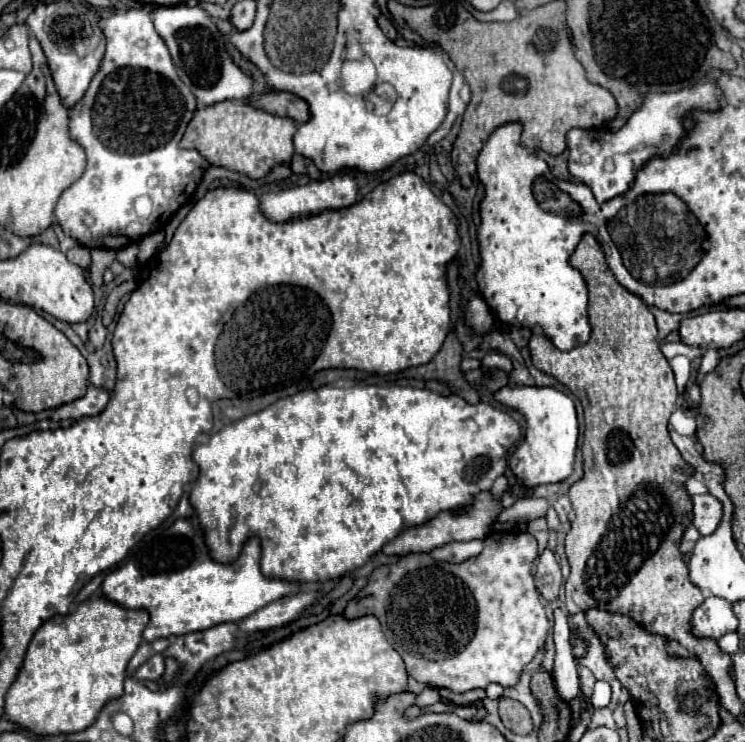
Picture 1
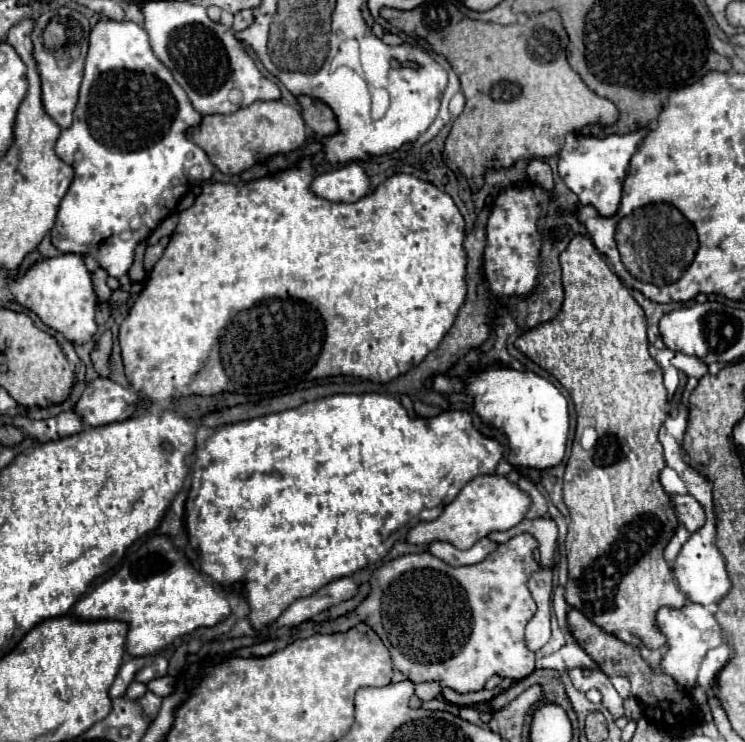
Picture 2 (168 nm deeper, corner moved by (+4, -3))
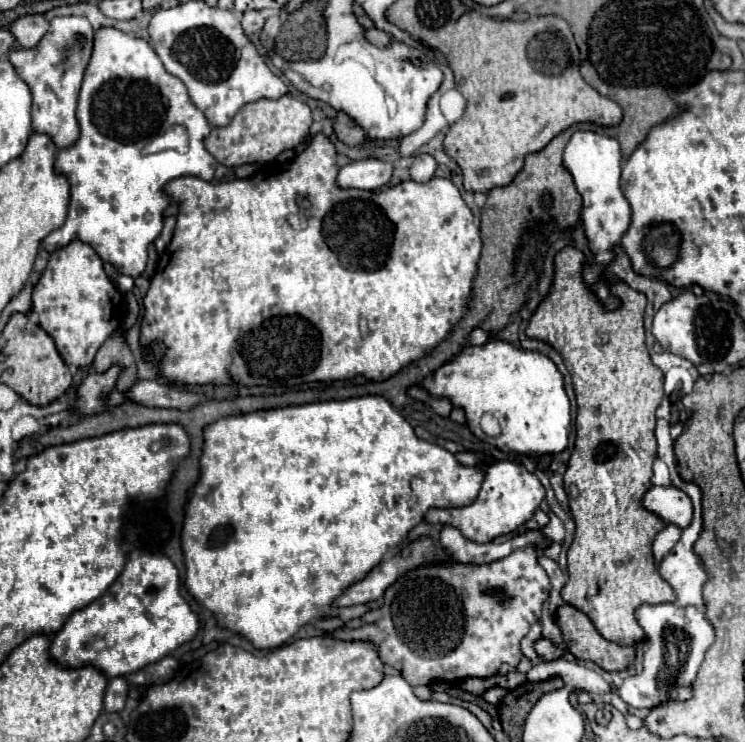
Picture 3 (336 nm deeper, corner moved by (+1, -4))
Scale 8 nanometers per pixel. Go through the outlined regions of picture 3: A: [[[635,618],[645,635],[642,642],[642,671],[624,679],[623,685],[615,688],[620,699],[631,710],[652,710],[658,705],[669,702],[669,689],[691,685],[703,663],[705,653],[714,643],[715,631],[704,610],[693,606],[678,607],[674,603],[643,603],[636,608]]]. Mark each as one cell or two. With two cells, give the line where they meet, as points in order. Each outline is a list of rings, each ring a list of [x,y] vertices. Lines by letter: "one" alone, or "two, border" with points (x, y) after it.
A: one

